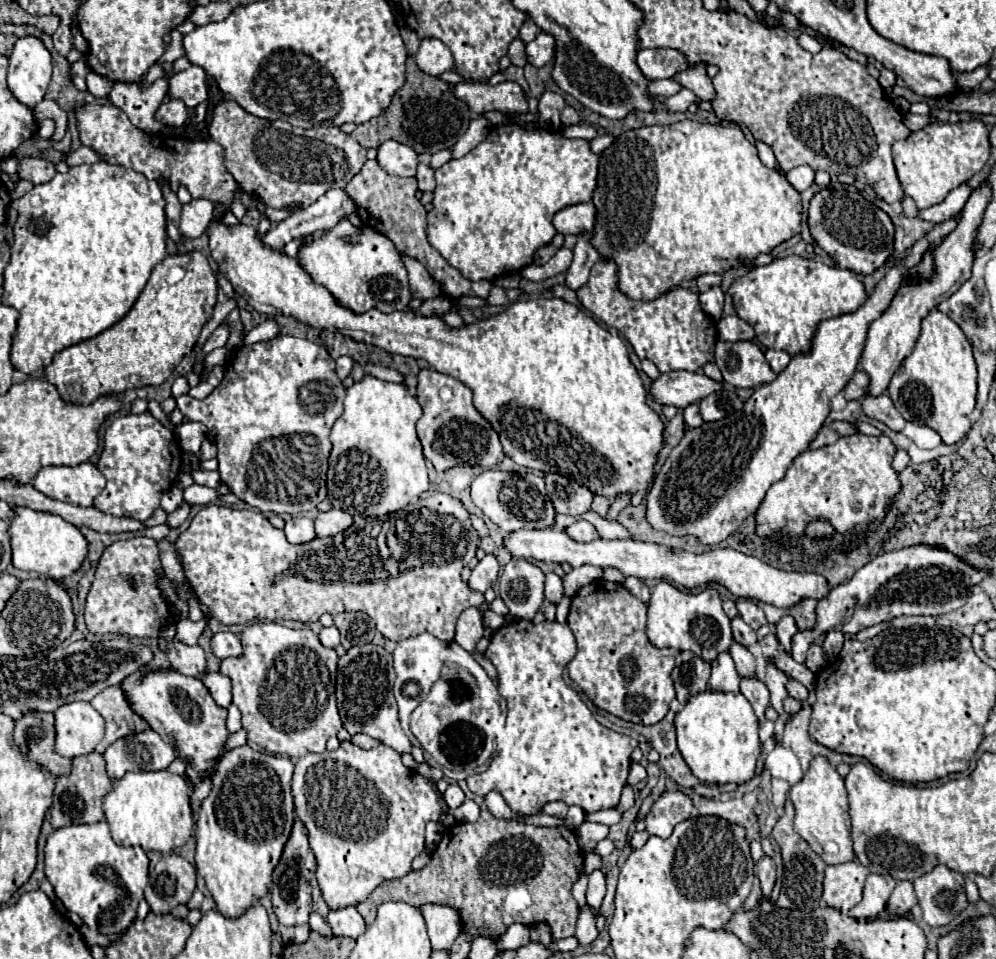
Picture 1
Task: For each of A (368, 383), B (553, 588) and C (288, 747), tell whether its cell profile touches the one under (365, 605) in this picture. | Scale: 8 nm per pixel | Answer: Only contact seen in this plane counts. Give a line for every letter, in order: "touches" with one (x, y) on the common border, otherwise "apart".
A: touches (391, 512)
B: apart
C: touches (263, 620)

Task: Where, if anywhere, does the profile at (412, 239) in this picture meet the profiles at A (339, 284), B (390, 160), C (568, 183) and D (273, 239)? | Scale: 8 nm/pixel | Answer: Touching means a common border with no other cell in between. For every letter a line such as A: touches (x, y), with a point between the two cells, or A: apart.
A: touches (383, 235)
B: touches (392, 174)
C: touches (446, 259)
D: touches (351, 197)

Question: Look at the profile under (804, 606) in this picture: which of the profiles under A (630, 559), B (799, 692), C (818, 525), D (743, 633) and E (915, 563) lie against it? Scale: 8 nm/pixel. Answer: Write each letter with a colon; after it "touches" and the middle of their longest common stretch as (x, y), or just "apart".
A: touches (802, 599)
B: apart
C: apart
D: apart
E: touches (815, 619)

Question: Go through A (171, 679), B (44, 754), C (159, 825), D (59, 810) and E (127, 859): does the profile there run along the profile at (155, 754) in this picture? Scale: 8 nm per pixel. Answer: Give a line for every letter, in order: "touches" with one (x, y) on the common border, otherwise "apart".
A: touches (166, 740)
B: apart
C: touches (140, 770)
D: touches (106, 767)
E: apart

